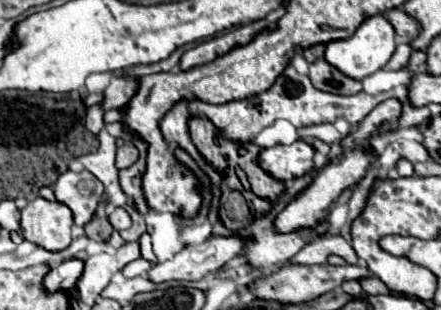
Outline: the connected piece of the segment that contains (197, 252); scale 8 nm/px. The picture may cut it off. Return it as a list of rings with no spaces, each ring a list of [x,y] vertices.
[[[238,235],[210,237],[208,241],[184,247],[172,259],[148,271],[152,283],[164,281],[200,281],[206,273],[220,269],[226,261],[240,255],[244,241]]]

